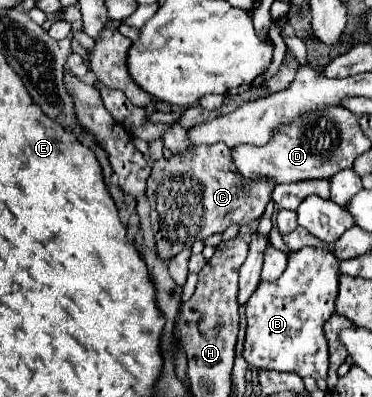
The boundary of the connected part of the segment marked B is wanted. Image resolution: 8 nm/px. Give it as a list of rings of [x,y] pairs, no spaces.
[[[301,248],[291,252],[287,270],[273,282],[261,282],[245,304],[247,336],[243,358],[249,366],[257,370],[307,374],[315,380],[325,378],[323,324],[335,312],[337,290],[339,260],[333,252],[325,248]]]

